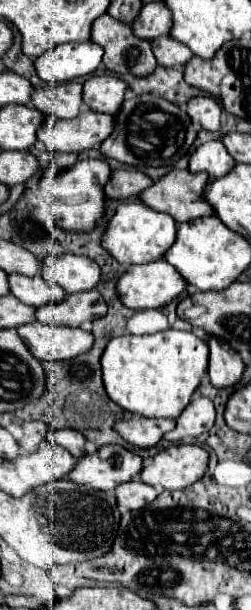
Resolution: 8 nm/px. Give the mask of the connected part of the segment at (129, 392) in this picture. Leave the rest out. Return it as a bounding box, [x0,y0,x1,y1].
[100,328,208,418]

